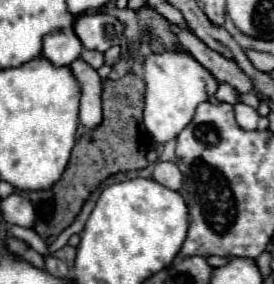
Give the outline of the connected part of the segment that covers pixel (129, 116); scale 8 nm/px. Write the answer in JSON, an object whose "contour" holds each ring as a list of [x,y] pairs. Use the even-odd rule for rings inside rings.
{"contour":[[[128,72],[120,80],[104,80],[104,94],[102,94],[104,120],[102,124],[80,136],[80,140],[76,142],[72,150],[72,156],[70,156],[70,162],[64,174],[52,188],[30,192],[30,202],[36,210],[36,222],[32,230],[40,238],[48,240],[48,238],[58,236],[62,230],[66,230],[76,220],[90,192],[110,174],[140,170],[148,166],[146,152],[148,152],[148,142],[152,144],[152,138],[146,132],[144,122],[142,122],[142,106],[144,106],[142,94],[144,94],[144,80],[134,72]]]}

